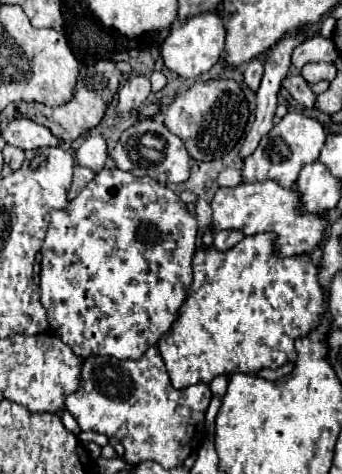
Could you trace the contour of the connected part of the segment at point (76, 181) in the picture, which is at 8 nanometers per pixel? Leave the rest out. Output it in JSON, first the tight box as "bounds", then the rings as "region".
{"bounds":[69,165,95,199],"region":[[[77,165],[75,167],[75,173],[73,173],[73,183],[71,183],[71,189],[69,189],[69,199],[75,199],[81,189],[95,177],[95,173],[89,169],[89,167],[81,167]]]}

